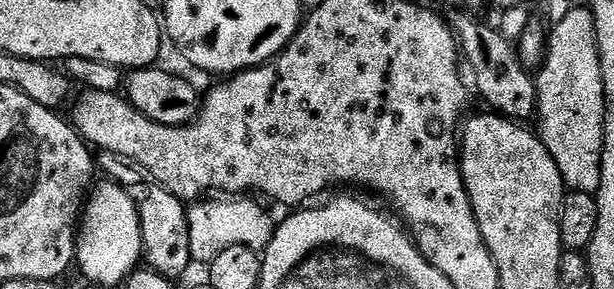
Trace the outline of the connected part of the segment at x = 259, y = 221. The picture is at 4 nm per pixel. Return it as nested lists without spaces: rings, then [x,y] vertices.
[[[203,198],[188,208],[188,242],[192,245],[195,265],[209,265],[228,246],[248,246],[259,254],[272,242],[276,220],[273,220],[254,198]]]

